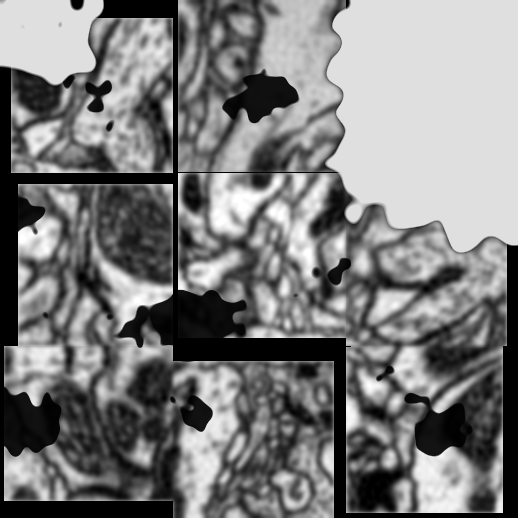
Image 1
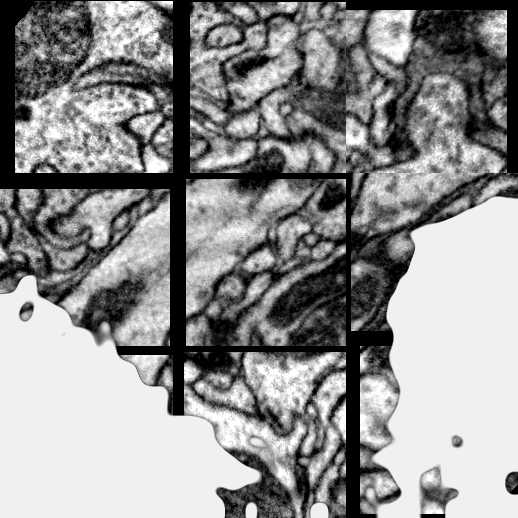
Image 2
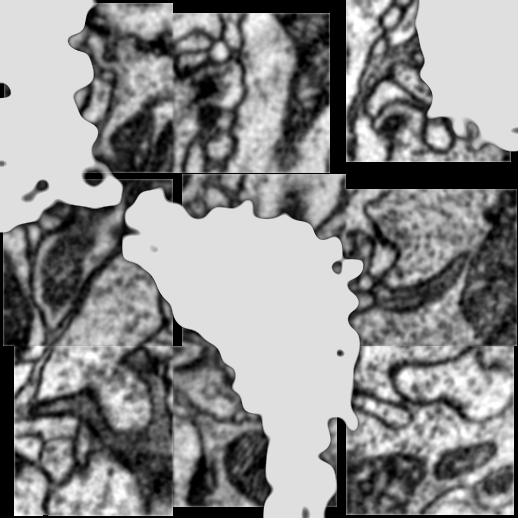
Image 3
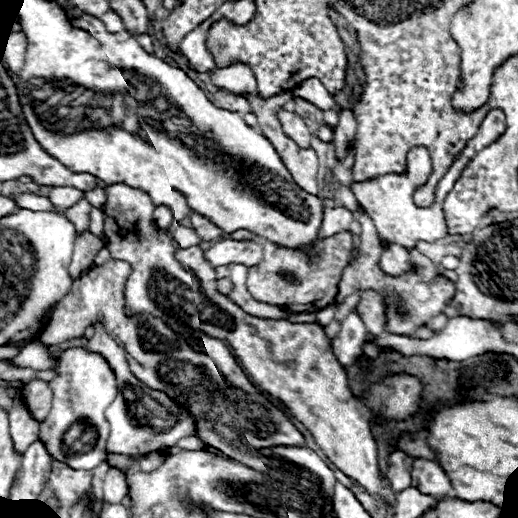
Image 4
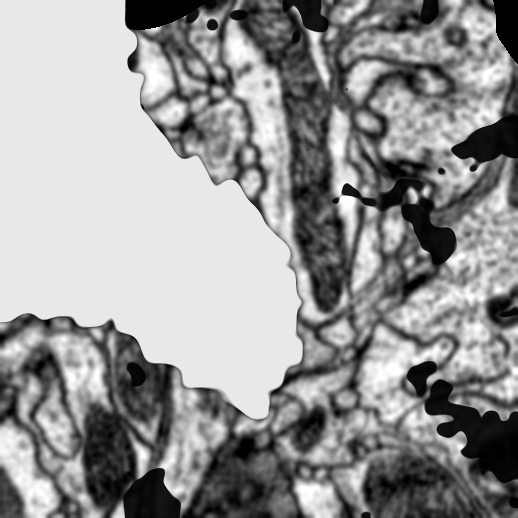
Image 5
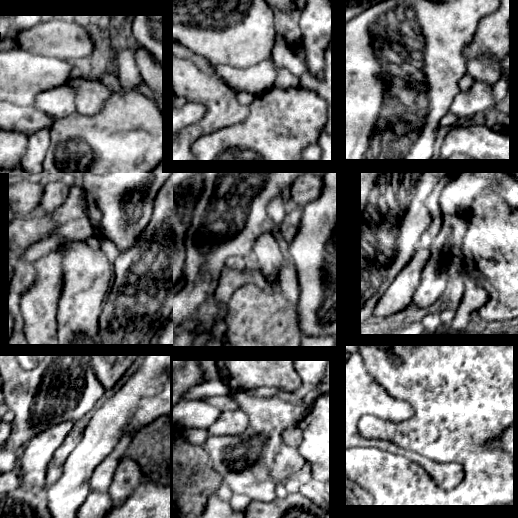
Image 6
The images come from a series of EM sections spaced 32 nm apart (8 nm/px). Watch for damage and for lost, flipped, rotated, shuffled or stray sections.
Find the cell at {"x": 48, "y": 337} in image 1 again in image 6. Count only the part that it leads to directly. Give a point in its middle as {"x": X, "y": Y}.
{"x": 90, "y": 96}

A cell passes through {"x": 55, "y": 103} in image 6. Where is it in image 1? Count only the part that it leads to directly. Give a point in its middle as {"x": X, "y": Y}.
{"x": 39, "y": 297}

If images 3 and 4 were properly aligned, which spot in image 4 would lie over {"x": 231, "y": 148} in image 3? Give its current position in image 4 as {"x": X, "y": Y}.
{"x": 179, "y": 197}

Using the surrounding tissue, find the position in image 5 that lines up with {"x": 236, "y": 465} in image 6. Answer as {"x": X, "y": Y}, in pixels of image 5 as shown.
{"x": 307, "y": 446}

